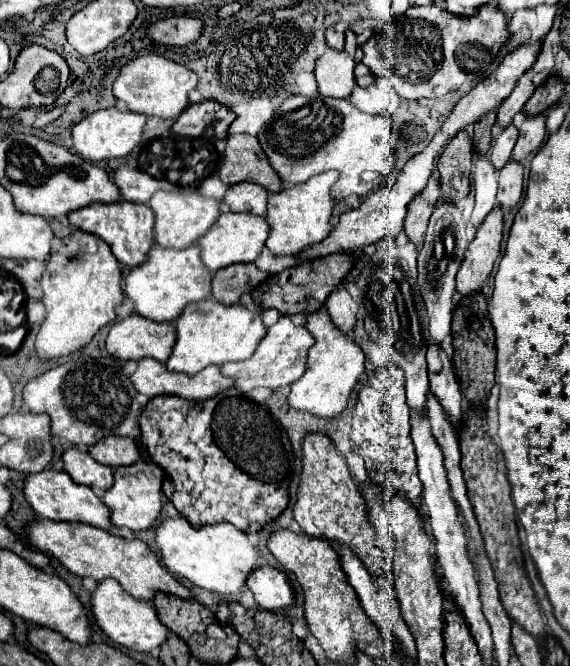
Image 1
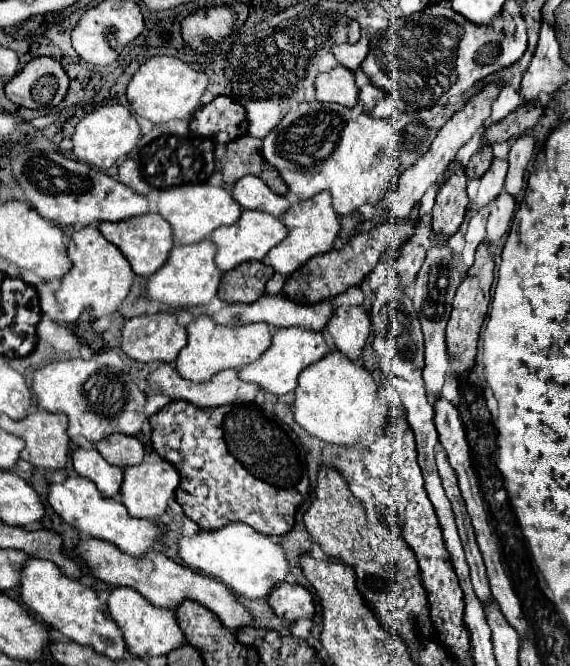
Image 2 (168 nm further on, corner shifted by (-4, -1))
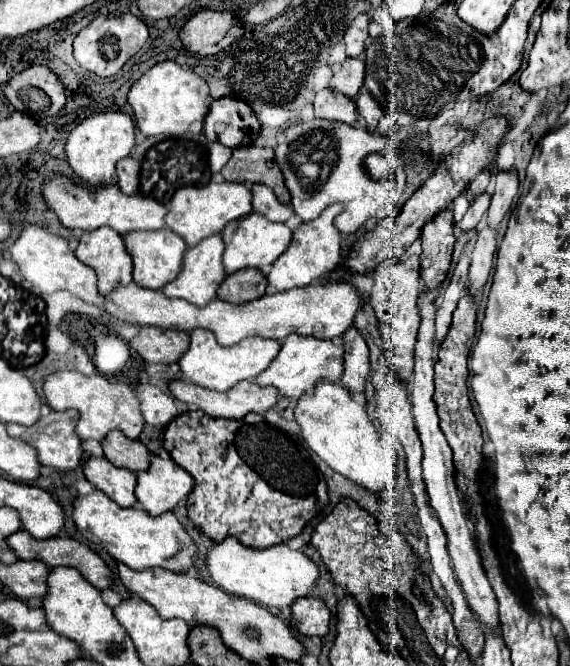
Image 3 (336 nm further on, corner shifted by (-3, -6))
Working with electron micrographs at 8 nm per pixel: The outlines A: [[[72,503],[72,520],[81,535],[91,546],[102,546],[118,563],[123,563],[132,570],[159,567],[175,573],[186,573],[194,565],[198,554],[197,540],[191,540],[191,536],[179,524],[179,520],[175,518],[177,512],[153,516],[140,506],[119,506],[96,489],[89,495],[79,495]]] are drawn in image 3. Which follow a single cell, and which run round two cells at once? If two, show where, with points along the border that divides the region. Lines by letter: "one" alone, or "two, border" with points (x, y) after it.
A: one

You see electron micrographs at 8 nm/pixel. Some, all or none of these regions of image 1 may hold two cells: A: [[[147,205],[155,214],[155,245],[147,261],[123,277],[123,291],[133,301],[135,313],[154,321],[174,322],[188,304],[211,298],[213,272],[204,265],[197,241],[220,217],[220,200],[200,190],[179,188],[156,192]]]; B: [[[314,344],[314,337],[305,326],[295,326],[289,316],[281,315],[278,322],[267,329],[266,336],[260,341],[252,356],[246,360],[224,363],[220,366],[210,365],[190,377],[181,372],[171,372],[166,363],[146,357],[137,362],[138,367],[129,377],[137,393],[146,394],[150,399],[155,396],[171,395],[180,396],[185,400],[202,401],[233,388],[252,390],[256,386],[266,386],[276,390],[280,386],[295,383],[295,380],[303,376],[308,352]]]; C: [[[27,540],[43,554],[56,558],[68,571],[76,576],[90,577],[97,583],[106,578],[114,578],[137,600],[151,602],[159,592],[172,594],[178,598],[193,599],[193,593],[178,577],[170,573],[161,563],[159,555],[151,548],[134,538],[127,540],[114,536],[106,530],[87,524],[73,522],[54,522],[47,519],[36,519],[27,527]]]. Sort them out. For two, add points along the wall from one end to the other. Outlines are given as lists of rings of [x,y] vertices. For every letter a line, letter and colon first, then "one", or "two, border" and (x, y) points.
A: two, border (196, 243), (191, 243), (182, 248), (163, 247), (158, 243), (155, 244)
B: two, border (219, 366), (220, 371), (234, 383), (234, 387)
C: one

